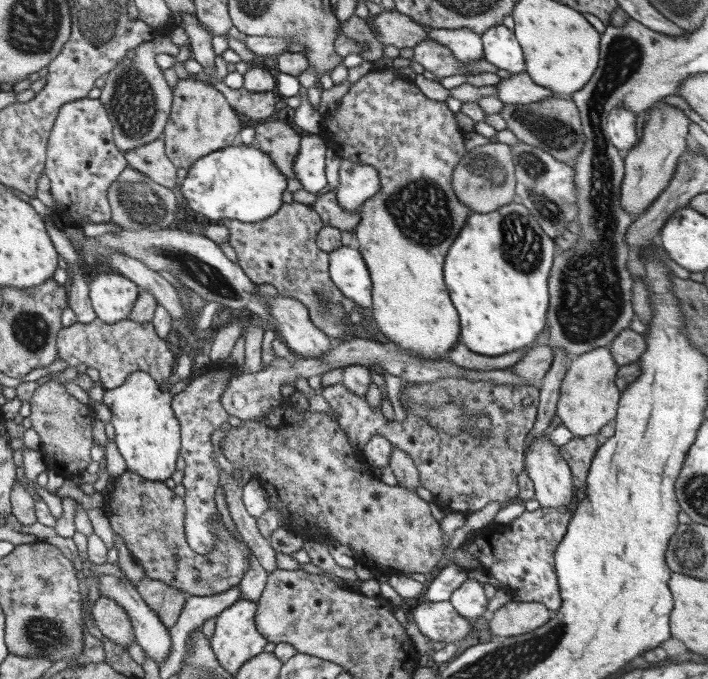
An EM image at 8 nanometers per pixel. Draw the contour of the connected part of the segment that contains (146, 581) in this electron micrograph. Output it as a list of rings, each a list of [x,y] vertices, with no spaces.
[[[146,577],[142,578],[135,588],[144,602],[170,630],[184,608],[187,595],[164,582]]]

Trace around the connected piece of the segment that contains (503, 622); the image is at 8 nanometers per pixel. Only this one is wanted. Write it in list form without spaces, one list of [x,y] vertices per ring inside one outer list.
[[[511,601],[500,607],[489,621],[491,634],[511,637],[531,633],[551,619],[548,608],[538,602]]]

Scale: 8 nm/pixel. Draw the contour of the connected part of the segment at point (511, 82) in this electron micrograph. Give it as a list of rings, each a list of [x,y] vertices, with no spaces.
[[[524,72],[502,78],[496,87],[497,98],[504,104],[533,104],[556,96],[554,91],[536,84],[530,75]]]

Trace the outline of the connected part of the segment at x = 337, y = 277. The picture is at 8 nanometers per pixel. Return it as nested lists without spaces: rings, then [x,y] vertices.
[[[353,244],[329,252],[329,271],[345,298],[354,300],[357,308],[363,309],[366,316],[373,306],[373,282],[358,248]]]

